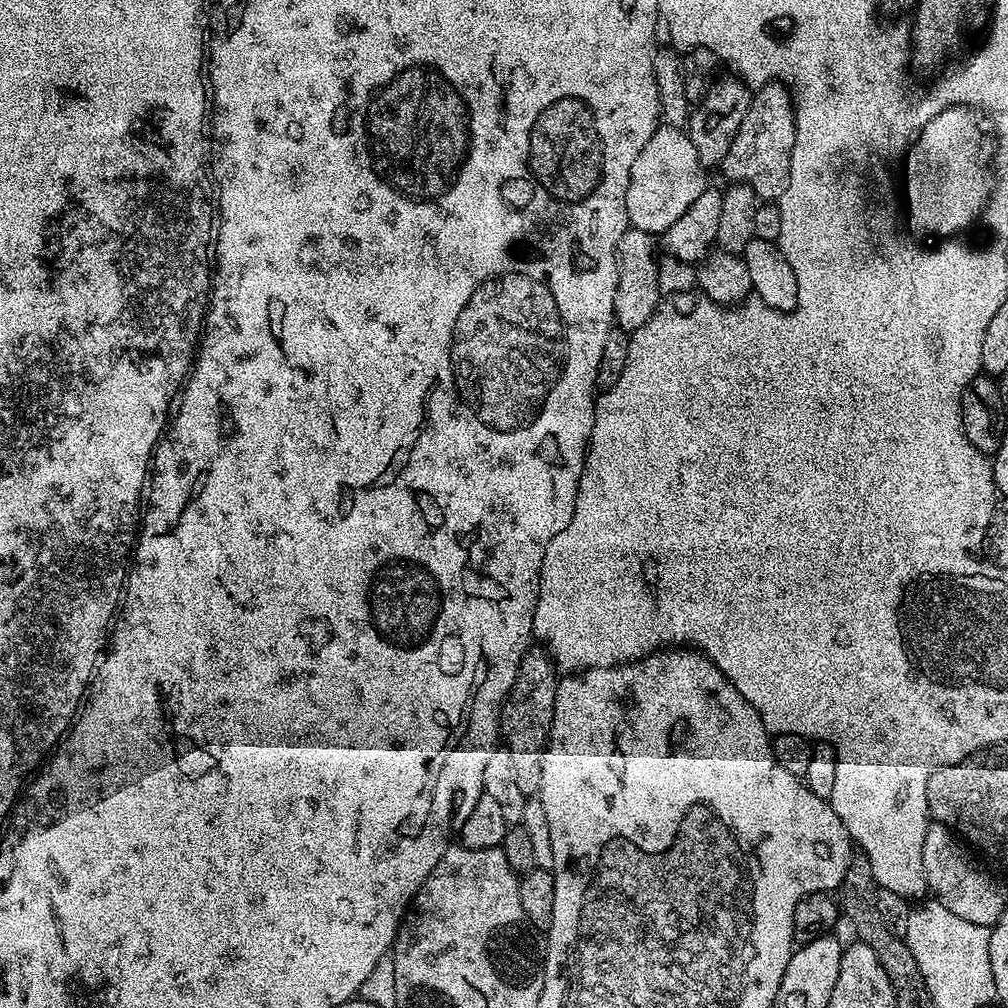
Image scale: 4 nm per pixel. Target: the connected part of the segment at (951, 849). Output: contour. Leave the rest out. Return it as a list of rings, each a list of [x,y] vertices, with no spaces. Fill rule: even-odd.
[[[929,823],[926,838],[922,844],[922,866],[926,874],[928,892],[939,900],[946,910],[958,914],[969,926],[976,924],[983,930],[991,929],[998,922],[1006,907],[1004,892],[968,857],[969,849],[954,835],[945,824]]]

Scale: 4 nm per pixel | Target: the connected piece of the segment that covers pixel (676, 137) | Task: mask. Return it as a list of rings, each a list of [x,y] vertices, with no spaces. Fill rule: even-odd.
[[[657,127],[656,133],[634,158],[630,182],[626,190],[626,210],[631,227],[659,234],[665,232],[686,210],[690,202],[702,194],[706,186],[706,169],[700,164],[698,152],[684,128]]]

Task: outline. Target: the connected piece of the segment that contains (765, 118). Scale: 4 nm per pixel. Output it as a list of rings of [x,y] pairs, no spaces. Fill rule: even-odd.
[[[780,82],[766,84],[751,97],[745,117],[730,142],[729,152],[718,165],[719,171],[724,171],[725,181],[750,186],[757,201],[779,201],[788,185],[795,137],[796,110],[789,89]]]

